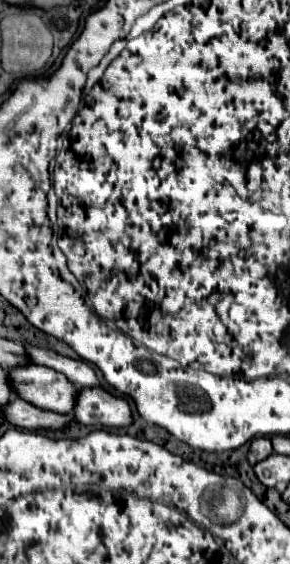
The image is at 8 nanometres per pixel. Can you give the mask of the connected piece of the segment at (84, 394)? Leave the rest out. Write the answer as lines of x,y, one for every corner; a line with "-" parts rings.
99,387
77,389
73,415
83,425
127,427
133,421
129,403
125,399
109,395

